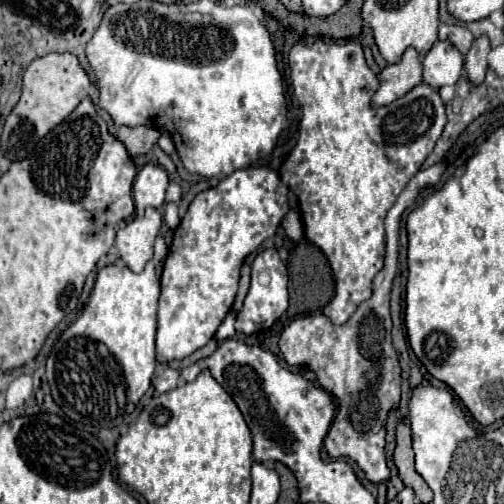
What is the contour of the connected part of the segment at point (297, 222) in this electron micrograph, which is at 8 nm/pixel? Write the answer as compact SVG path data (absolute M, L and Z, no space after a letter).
M289 210L289 212L285 214L281 226L283 226L285 234L287 234L293 242L297 242L297 240L303 238L303 224L301 224L301 216L299 216L299 212Z

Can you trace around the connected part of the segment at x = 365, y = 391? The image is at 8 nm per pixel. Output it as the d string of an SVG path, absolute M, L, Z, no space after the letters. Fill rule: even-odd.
M445 160L433 164L433 166L425 168L425 170L419 170L409 180L409 184L399 194L399 198L393 204L393 208L389 210L389 214L385 218L385 232L387 232L385 234L385 240L387 240L385 266L373 280L373 296L369 300L361 302L357 306L357 310L353 312L353 316L341 326L331 324L327 320L327 316L323 316L323 314L303 315L293 319L287 325L287 328L283 329L281 340L279 340L279 350L281 350L283 358L287 360L287 364L305 364L305 366L309 366L317 374L319 386L327 394L331 394L335 398L335 402L337 402L331 428L329 428L329 432L325 436L325 450L327 450L327 454L333 456L333 458L339 458L339 456L351 458L365 472L365 476L373 484L379 484L379 482L389 478L389 468L385 464L385 450L383 450L385 448L385 418L387 418L389 410L395 408L397 402L399 402L399 384L401 384L399 358L397 358L397 352L395 352L395 348L391 344L391 314L389 314L389 294L391 294L395 272L397 272L397 256L399 256L397 254L399 252L399 220L401 220L401 214L415 202L419 192L423 188L435 186L441 180L445 170L447 170L447 162Z

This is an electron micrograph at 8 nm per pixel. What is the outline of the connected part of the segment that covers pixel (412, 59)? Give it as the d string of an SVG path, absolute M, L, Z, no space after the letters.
M407 48L401 62L385 66L379 74L379 88L371 98L371 106L387 106L421 84L421 60L415 48Z

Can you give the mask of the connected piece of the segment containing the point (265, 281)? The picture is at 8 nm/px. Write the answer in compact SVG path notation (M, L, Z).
M263 250L255 256L251 264L251 288L245 296L243 308L237 312L235 330L243 334L253 334L271 328L279 316L287 310L287 268L279 258L277 250Z

